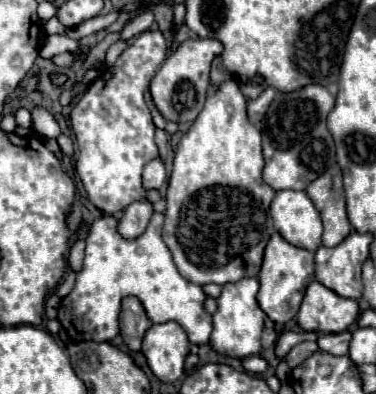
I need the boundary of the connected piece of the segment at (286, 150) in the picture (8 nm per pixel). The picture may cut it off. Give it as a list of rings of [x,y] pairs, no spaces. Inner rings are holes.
[[[306,84],[294,92],[278,92],[272,100],[264,120],[262,120],[262,154],[264,154],[264,170],[262,178],[274,190],[306,190],[310,182],[314,182],[320,174],[336,164],[336,150],[332,142],[332,134],[326,126],[326,116],[334,106],[334,96],[320,84]]]

